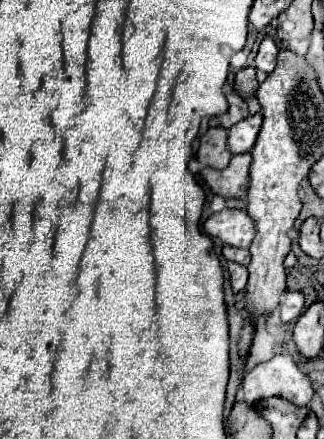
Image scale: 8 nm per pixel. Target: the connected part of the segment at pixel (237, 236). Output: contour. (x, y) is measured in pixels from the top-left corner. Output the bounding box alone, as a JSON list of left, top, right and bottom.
[203,208,255,248]

